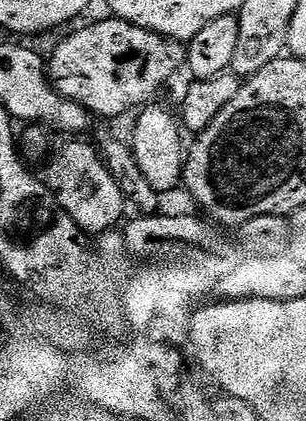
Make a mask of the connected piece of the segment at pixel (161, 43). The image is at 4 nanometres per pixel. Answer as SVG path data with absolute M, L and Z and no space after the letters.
M106 19L83 28L61 41L51 58L48 57L47 69L51 84L67 100L77 102L96 117L115 118L150 103L155 98L153 96L174 76L175 72L186 65L187 49L182 41L157 35L127 20Z

